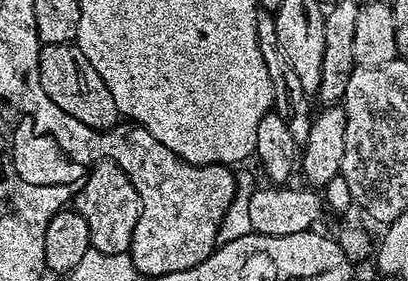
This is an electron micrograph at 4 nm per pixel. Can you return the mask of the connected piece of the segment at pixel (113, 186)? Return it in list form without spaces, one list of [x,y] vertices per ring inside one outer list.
[[[102,159],[86,177],[82,190],[75,195],[72,208],[84,217],[88,223],[90,247],[107,255],[120,255],[130,252],[130,245],[134,242],[134,228],[138,222],[138,192],[128,179],[128,175],[113,159]]]

